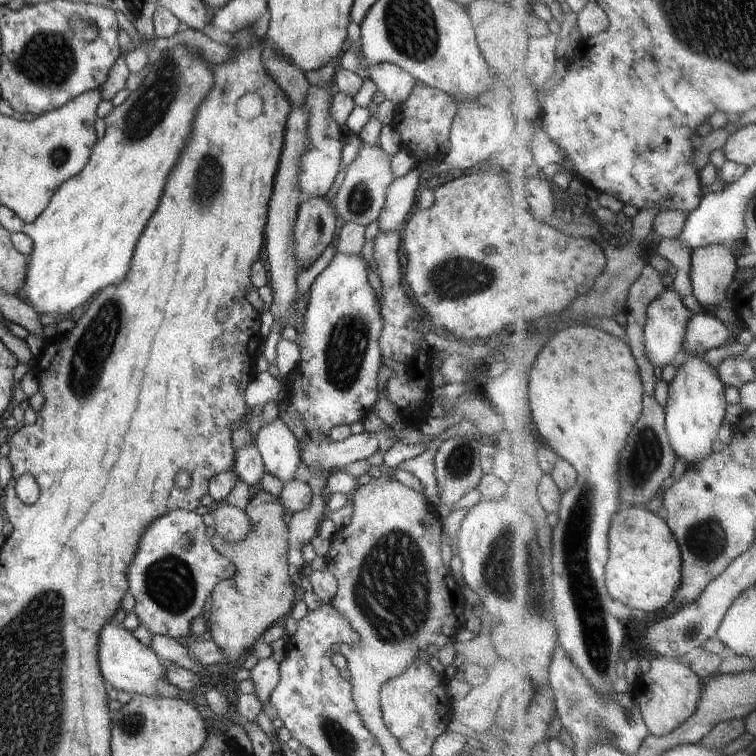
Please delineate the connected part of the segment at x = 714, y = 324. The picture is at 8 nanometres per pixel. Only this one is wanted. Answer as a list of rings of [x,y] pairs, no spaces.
[[[712,313],[697,314],[688,326],[686,345],[687,356],[702,356],[707,352],[724,346],[734,336],[734,327],[728,328]]]

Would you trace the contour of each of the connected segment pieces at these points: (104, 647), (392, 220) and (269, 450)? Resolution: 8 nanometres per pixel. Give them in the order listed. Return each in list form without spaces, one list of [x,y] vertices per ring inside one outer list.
[[[108,622],[102,626],[98,636],[98,666],[104,680],[117,690],[134,695],[159,696],[156,682],[164,680],[166,670],[154,650],[141,644],[124,625]]]
[[[412,169],[406,176],[396,178],[386,192],[386,202],[378,218],[380,232],[400,233],[406,216],[417,199],[421,174]]]
[[[279,418],[261,426],[254,436],[265,472],[278,478],[282,484],[292,482],[300,466],[298,442],[288,426]]]

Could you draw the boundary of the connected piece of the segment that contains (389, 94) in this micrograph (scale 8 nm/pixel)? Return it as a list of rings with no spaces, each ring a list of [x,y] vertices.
[[[392,63],[374,64],[368,68],[370,78],[378,92],[396,106],[402,105],[418,81],[408,72]]]

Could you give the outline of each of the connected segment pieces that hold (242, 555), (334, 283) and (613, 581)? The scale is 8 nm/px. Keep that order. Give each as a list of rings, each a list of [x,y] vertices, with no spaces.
[[[260,491],[254,498],[250,499],[250,503],[245,509],[252,526],[250,532],[246,534],[244,540],[230,544],[220,536],[212,536],[210,542],[212,548],[221,556],[224,556],[229,562],[236,566],[236,576],[220,582],[214,590],[212,590],[210,598],[212,605],[210,608],[210,619],[207,623],[207,637],[209,637],[222,650],[224,654],[224,662],[221,666],[228,668],[228,664],[233,667],[240,667],[242,660],[252,651],[254,644],[258,640],[262,640],[264,632],[276,625],[281,619],[284,620],[291,613],[292,608],[296,604],[295,591],[293,582],[288,574],[288,526],[283,520],[283,516],[287,513],[285,508],[280,504],[279,498],[270,496],[268,492]]]
[[[338,254],[332,258],[332,261],[328,267],[316,278],[316,281],[312,284],[311,290],[308,292],[308,306],[306,306],[306,312],[304,312],[304,324],[302,324],[302,332],[297,332],[298,338],[295,343],[300,348],[301,360],[298,364],[298,369],[286,376],[286,381],[282,384],[283,390],[286,392],[285,399],[288,404],[294,406],[296,414],[300,414],[304,426],[306,426],[309,432],[320,432],[324,436],[328,437],[328,432],[338,425],[352,425],[355,422],[364,421],[372,408],[376,405],[378,399],[378,371],[383,365],[382,354],[379,346],[380,334],[382,334],[382,316],[380,315],[380,303],[377,301],[375,290],[372,289],[368,279],[368,266],[369,264],[359,254]]]
[[[642,505],[623,506],[615,515],[615,521],[611,529],[611,561],[607,565],[607,584],[612,597],[626,604],[632,611],[662,615],[664,608],[671,602],[675,602],[684,583],[684,558],[683,550],[675,532],[672,531],[667,519],[648,510]]]

